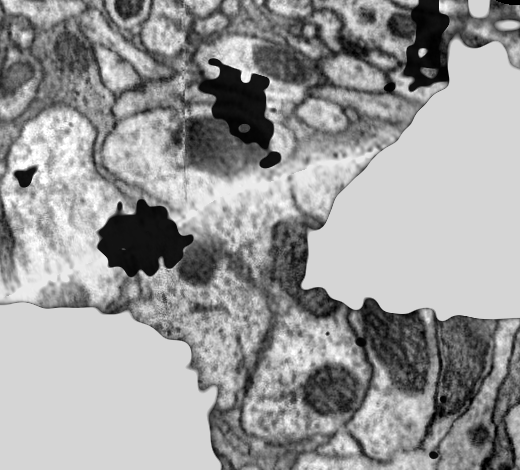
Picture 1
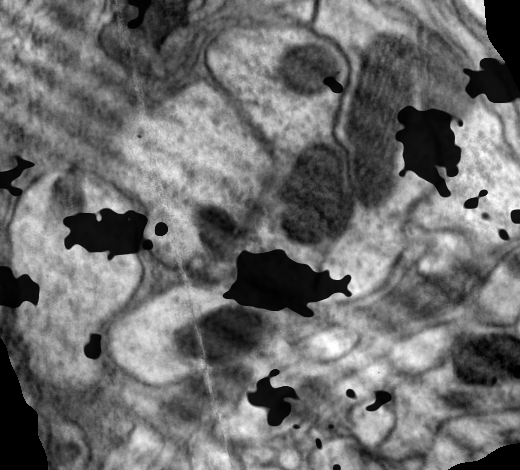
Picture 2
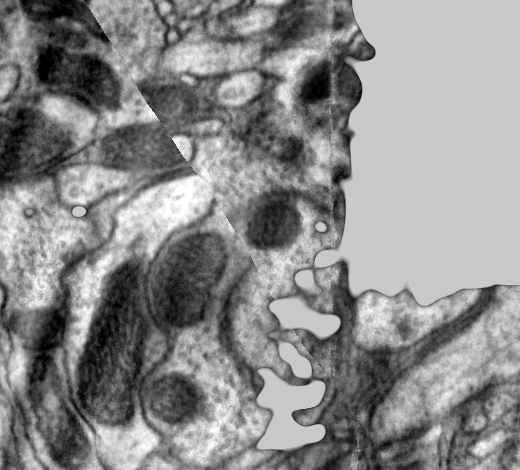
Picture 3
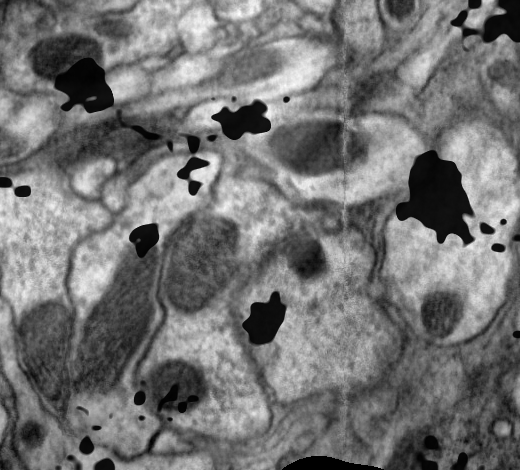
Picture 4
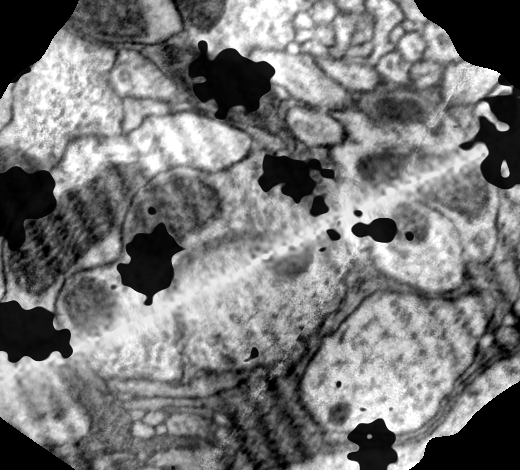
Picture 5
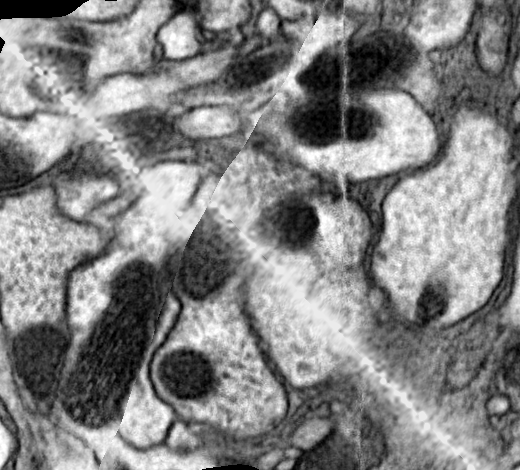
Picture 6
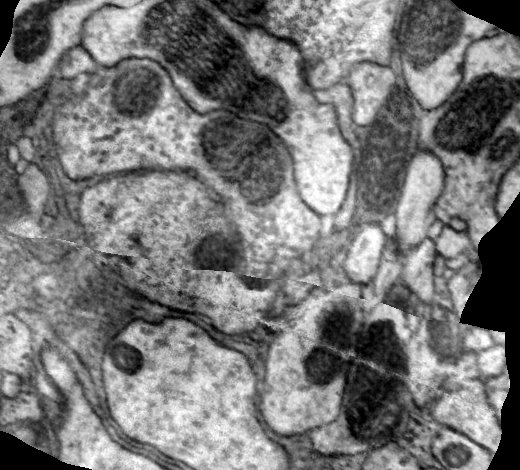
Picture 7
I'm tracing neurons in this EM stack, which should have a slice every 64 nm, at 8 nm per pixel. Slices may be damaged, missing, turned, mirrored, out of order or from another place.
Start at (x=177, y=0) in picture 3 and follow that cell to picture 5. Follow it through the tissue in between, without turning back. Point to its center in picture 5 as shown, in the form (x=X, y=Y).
(x=324, y=36)

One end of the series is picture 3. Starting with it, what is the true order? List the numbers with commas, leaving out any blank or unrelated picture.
3, 5, 7, 6, 2, 4, 1

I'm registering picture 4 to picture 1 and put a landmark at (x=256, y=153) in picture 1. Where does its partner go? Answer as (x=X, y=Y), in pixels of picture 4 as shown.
(x=273, y=154)

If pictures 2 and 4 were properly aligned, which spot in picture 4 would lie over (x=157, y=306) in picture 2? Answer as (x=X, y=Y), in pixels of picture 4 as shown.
(x=377, y=191)

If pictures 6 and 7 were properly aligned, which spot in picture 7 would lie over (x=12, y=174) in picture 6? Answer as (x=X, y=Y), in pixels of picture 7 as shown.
(x=411, y=34)

